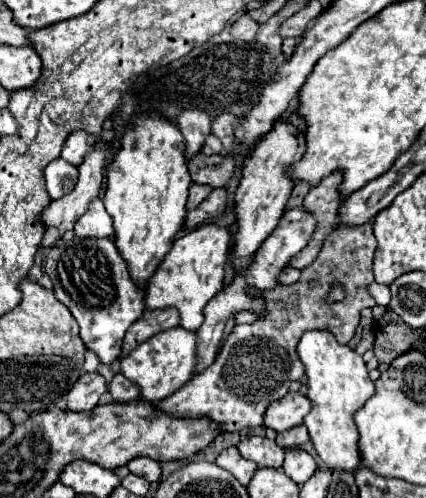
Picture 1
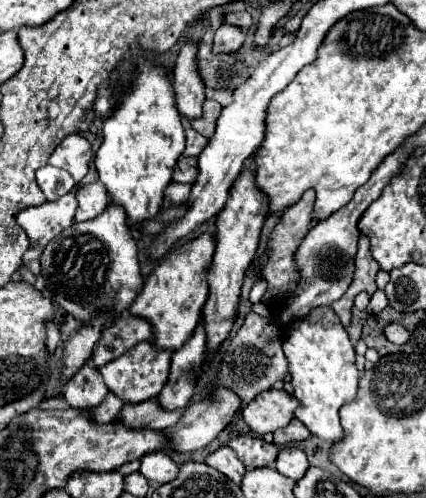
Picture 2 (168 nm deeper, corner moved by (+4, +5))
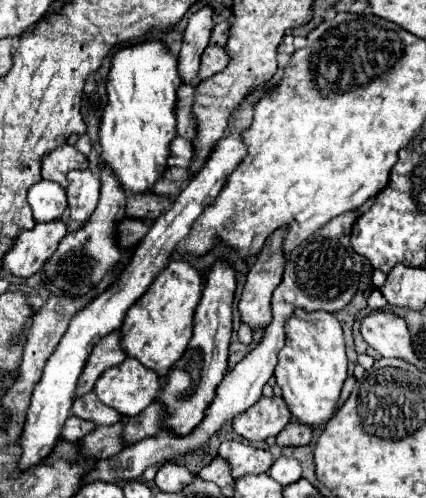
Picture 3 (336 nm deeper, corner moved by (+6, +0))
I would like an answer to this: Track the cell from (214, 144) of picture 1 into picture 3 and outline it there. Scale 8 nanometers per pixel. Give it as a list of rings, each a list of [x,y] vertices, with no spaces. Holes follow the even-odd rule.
[[[176,136],[176,140],[172,142],[172,156],[168,158],[168,166],[190,166],[194,160],[196,148],[190,140]]]

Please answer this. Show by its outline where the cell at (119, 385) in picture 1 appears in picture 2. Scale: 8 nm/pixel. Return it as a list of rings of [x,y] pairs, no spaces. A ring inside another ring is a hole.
[[[108,393],[108,397],[94,409],[90,409],[90,419],[94,419],[94,423],[110,423],[116,419],[116,415],[120,413],[124,401],[114,397],[112,393]]]

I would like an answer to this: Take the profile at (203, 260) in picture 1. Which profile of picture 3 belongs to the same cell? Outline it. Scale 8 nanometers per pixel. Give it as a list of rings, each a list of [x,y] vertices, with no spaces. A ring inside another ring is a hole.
[[[170,260],[156,276],[144,296],[126,312],[120,328],[122,344],[128,356],[140,360],[146,368],[166,376],[176,360],[182,358],[184,348],[192,338],[194,310],[202,298],[202,274],[188,260]]]

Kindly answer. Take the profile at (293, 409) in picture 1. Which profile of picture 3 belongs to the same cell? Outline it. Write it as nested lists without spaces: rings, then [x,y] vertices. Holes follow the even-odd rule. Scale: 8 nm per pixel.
[[[260,398],[254,406],[244,410],[238,418],[234,418],[232,428],[250,442],[266,440],[268,436],[276,436],[290,422],[290,410],[284,398]]]

